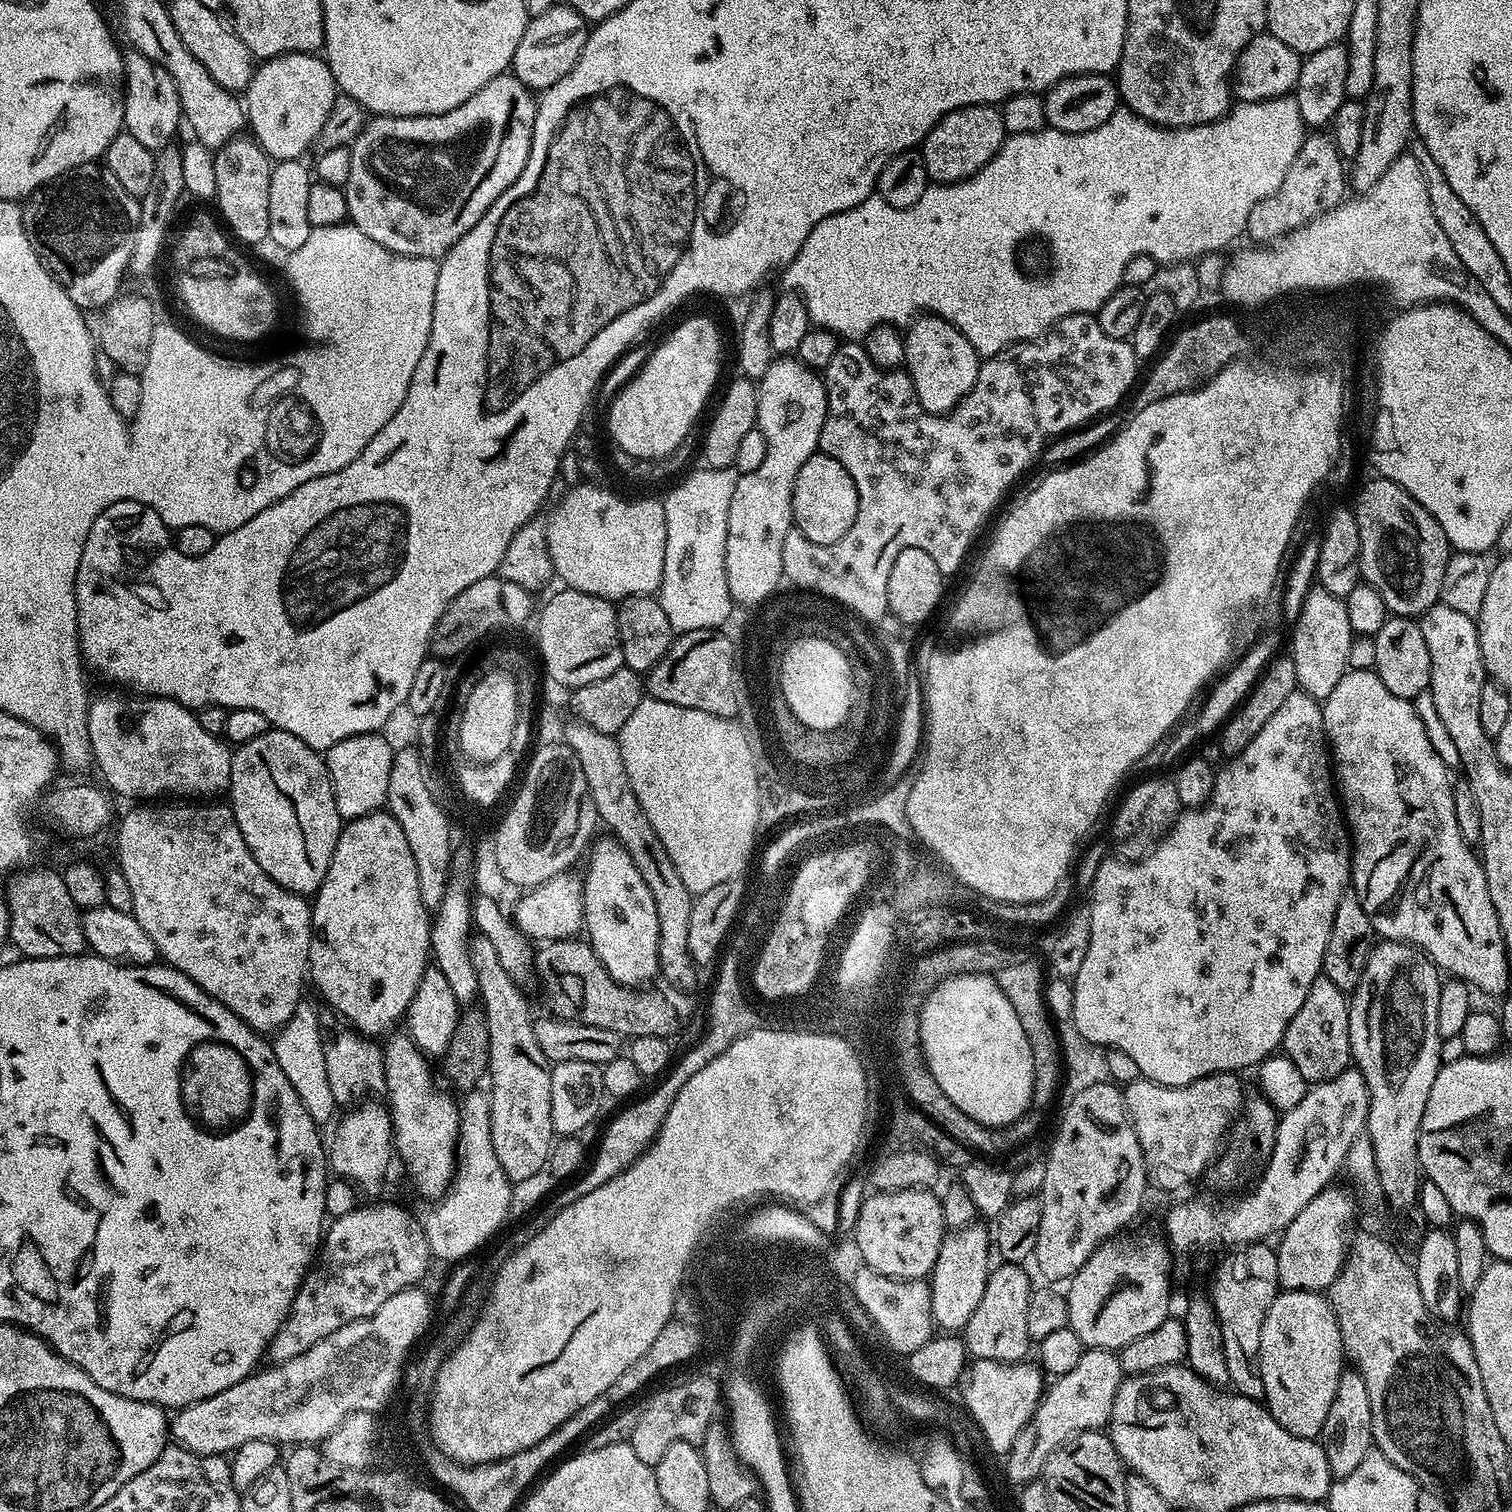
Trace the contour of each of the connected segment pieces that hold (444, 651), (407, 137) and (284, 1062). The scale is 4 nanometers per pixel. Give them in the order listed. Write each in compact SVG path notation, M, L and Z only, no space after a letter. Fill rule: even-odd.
M487 576L474 582L458 594L458 598L450 604L439 620L433 632L431 651L437 657L448 660L450 656L458 655L494 630L522 625L532 612L532 600L533 595L524 587L501 576Z
M505 74L486 82L478 94L466 98L462 106L454 106L454 110L444 112L441 116L377 116L373 115L365 123L359 136L352 141L350 151L350 178L343 184L344 197L348 207L348 220L366 234L366 238L374 238L378 246L386 246L386 250L397 252L403 256L417 256L436 260L443 258L463 237L460 230L464 228L466 218L456 218L464 198L472 192L476 182L488 168L488 160L484 158L484 140L490 136L490 152L496 144L496 128L500 130L500 122L504 124L510 108L524 106L524 110L514 110L516 116L516 148L520 154L520 136L524 136L524 154L530 154L532 133L536 130L534 118L538 103L533 89L523 84L517 76Z
M302 1002L294 1010L292 1017L275 1033L271 1041L274 1054L278 1058L278 1066L282 1066L282 1074L290 1078L290 1086L294 1086L302 1106L306 1106L306 1114L310 1114L310 1118L317 1126L324 1126L324 1123L328 1119L331 1121L338 1112L334 1093L330 1090L330 1081L326 1078L324 1038L325 1033L320 1027L318 1008L308 1002Z

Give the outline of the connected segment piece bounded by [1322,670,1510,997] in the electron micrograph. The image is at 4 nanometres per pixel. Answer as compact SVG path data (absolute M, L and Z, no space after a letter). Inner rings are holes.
M1351 670L1350 674L1345 674L1340 679L1338 686L1334 686L1334 690L1330 690L1327 700L1323 701L1322 711L1324 735L1330 749L1330 764L1334 769L1334 780L1338 785L1339 795L1342 797L1342 812L1350 829L1350 843L1355 849L1350 884L1353 889L1356 887L1356 892L1360 895L1359 911L1367 916L1373 933L1386 940L1401 940L1403 944L1416 945L1424 955L1432 957L1433 964L1441 973L1454 974L1455 979L1470 982L1473 989L1488 988L1489 994L1497 995L1496 997L1509 991L1509 984L1504 983L1504 963L1508 958L1504 949L1504 935L1500 933L1500 926L1496 923L1498 914L1494 910L1494 904L1488 900L1486 874L1479 859L1474 858L1473 849L1464 843L1462 834L1456 828L1454 795L1450 794L1450 780L1448 784L1450 768L1449 765L1440 763L1438 754L1430 746L1430 742L1425 740L1422 718L1416 716L1415 703L1400 700L1398 694L1384 691L1382 678L1370 674L1369 670Z

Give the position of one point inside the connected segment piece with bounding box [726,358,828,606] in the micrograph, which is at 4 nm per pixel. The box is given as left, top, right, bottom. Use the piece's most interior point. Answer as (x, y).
(792, 401)

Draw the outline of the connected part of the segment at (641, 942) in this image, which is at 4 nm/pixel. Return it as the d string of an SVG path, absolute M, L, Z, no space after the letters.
M608 834L598 840L591 845L586 856L588 869L582 872L586 939L614 982L628 988L651 985L648 983L657 979L660 970L660 931L658 912L654 910L654 897L650 895L646 882L642 882L638 866L634 866L634 861L630 854L626 854L624 847Z

